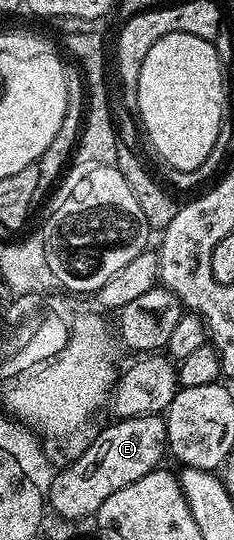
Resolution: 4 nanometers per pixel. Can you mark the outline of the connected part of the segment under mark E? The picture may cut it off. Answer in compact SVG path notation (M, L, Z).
M160 414L120 417L112 422L84 447L76 461L56 472L49 494L52 514L74 523L82 517L94 518L113 491L121 491L121 487L129 487L129 483L137 483L137 479L160 468L159 460L168 452L167 423Z

